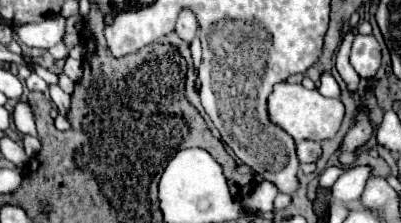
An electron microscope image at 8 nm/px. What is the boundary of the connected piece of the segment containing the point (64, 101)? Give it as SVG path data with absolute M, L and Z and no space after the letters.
M51 86L51 100L53 100L55 106L59 108L59 114L67 114L67 112L69 112L71 96L69 96L67 92L63 92L59 86Z

